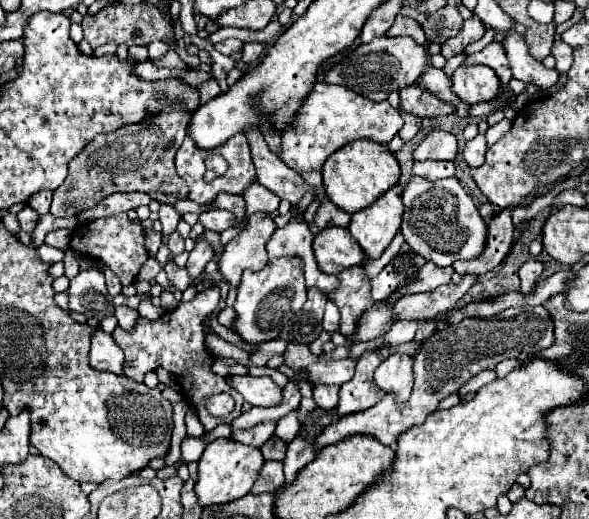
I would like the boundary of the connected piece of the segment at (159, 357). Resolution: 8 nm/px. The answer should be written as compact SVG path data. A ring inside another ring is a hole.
M208 287L200 293L196 293L196 297L192 301L180 301L178 307L174 311L164 313L158 321L148 321L144 317L138 319L136 323L136 331L120 331L120 327L114 329L112 337L114 341L122 347L126 359L124 359L124 375L134 379L134 381L142 381L144 375L148 371L154 371L156 367L164 367L166 371L170 371L176 381L182 387L182 395L196 407L198 411L198 419L204 425L204 431L212 431L216 425L220 423L232 423L234 417L238 417L242 413L242 403L244 399L240 397L240 393L236 393L224 377L214 375L210 371L212 365L212 355L206 351L204 347L204 327L202 321L210 312L213 312L220 301L220 289ZM214 393L230 393L234 397L234 411L228 417L212 417L206 409L204 409L204 397L214 395Z

